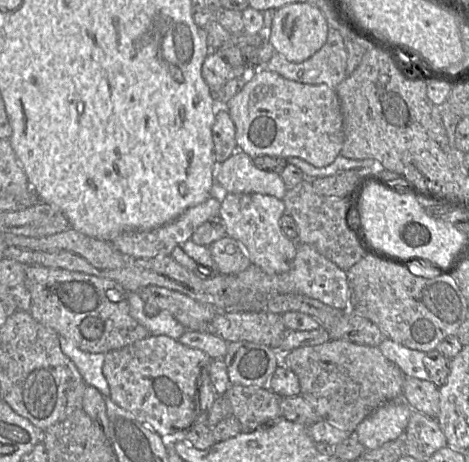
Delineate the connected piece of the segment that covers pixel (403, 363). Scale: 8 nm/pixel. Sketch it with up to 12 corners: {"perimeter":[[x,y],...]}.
{"perimeter":[[390,339],[378,348],[405,376],[430,379],[426,353]]}

